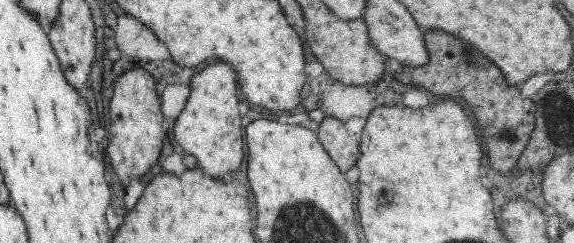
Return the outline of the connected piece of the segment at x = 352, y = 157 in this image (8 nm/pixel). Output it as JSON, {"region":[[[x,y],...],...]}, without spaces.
{"region":[[[325,115],[317,129],[317,137],[343,173],[356,165],[360,157],[358,138],[342,121]]]}

